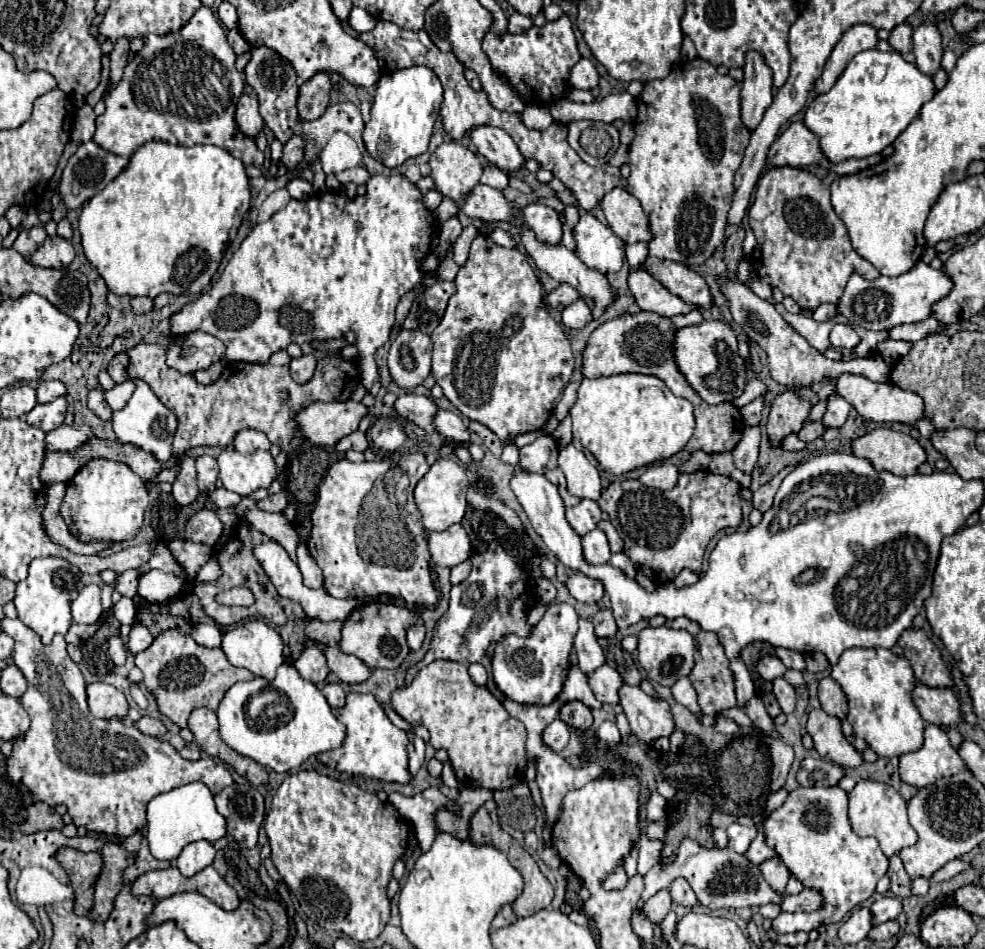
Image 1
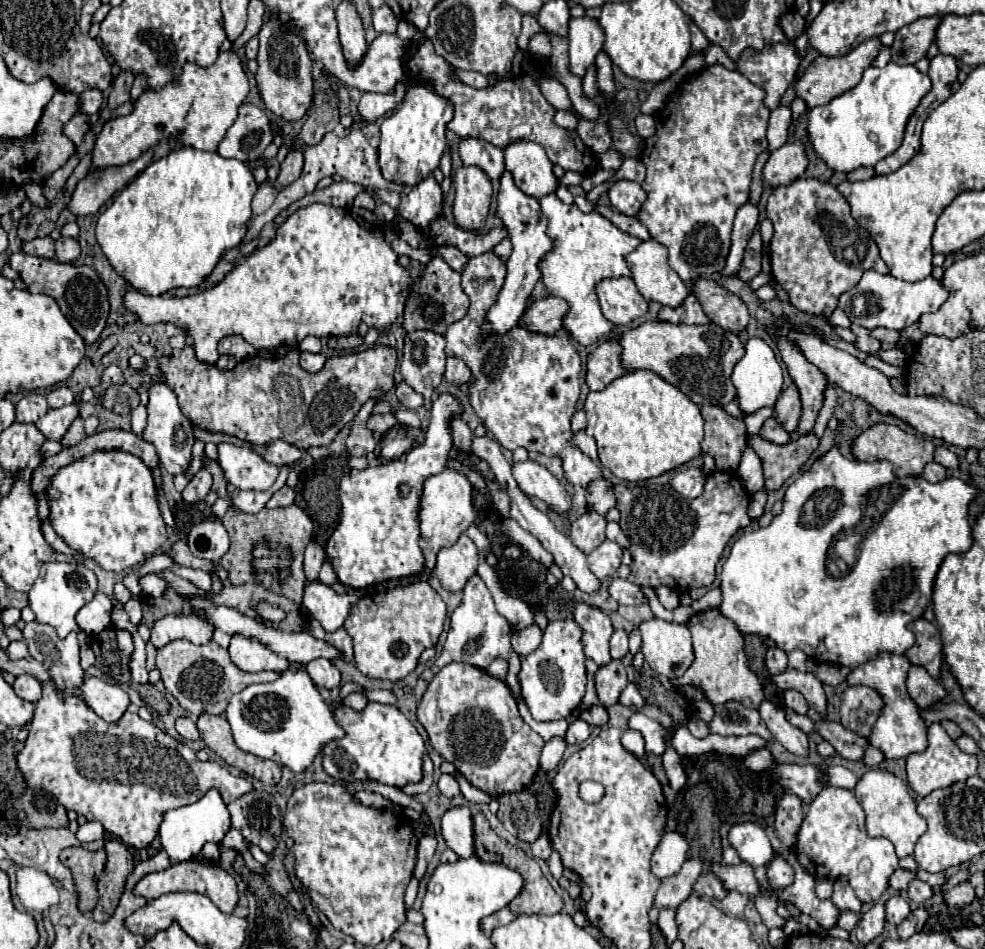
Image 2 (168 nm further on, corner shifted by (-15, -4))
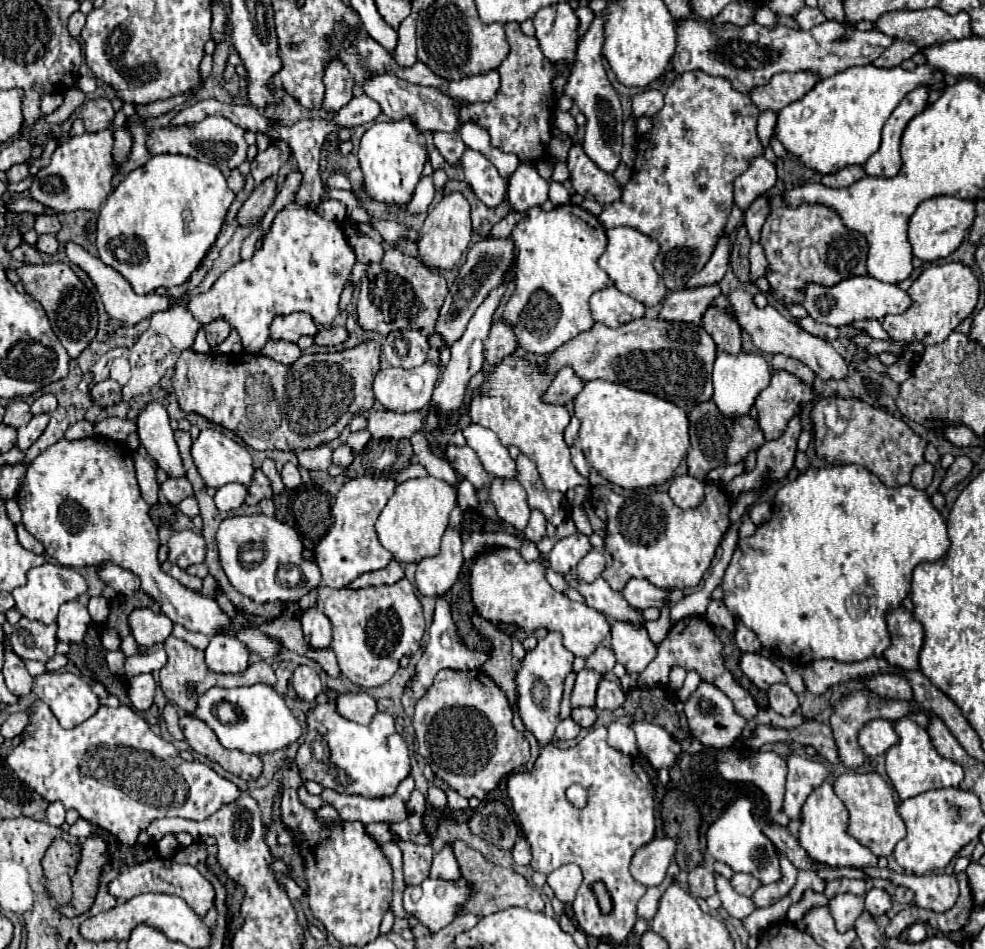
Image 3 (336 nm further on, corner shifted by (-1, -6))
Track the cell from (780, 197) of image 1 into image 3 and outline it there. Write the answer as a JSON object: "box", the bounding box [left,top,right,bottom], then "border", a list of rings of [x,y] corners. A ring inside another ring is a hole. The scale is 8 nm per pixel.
{"box":[760,194,868,306],"border":[[[782,194],[768,196],[770,214],[762,226],[760,244],[764,246],[768,272],[766,280],[770,284],[770,296],[786,306],[786,304],[800,304],[802,290],[806,290],[806,282],[814,282],[820,286],[834,286],[850,276],[866,276],[866,256],[868,244],[860,232],[848,230],[836,210],[824,204],[800,204],[790,206],[784,202]],[[802,248],[816,248],[820,262],[816,266],[802,266],[798,256]]]}

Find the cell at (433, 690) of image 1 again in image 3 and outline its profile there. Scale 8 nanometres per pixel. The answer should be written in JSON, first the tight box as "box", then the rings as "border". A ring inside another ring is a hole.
{"box":[412,670,530,800],"border":[[[440,670],[434,678],[430,690],[416,702],[416,712],[412,718],[416,730],[418,752],[426,758],[436,776],[448,782],[464,798],[484,800],[498,784],[516,768],[524,766],[530,760],[528,740],[512,726],[512,708],[504,692],[494,684],[494,680],[480,670]]]}

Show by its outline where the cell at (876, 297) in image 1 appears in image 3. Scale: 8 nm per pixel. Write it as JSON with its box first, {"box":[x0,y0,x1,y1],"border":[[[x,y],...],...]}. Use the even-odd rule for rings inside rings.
{"box":[802,276,912,328],"border":[[[852,276],[832,288],[810,284],[806,288],[806,298],[802,306],[816,322],[824,322],[840,328],[856,320],[872,320],[872,318],[882,320],[888,314],[904,314],[912,306],[912,298],[898,284],[886,284],[872,276]]]}

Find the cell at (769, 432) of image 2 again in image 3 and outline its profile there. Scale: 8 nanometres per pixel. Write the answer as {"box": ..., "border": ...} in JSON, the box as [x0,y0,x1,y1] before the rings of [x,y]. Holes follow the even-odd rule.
{"box":[688,400,766,480],"border":[[[712,400],[702,402],[694,406],[694,410],[688,414],[690,420],[690,452],[688,452],[688,474],[704,480],[710,470],[722,466],[722,464],[736,464],[742,458],[746,458],[746,452],[758,450],[766,438],[760,430],[758,422],[750,416],[742,416],[734,422],[726,420],[720,410],[714,406]]]}

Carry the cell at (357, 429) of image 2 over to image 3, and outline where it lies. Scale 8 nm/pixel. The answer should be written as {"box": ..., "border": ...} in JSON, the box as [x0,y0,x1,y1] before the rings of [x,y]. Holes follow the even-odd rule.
{"box":[334,442,356,466],"border":[[[344,442],[340,444],[336,450],[334,450],[334,464],[342,464],[342,466],[350,466],[352,460],[354,460],[356,452]]]}

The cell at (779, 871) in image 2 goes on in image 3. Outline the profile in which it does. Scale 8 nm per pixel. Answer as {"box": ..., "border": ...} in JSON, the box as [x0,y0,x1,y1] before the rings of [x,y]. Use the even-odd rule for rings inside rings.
{"box":[730,874,762,898],"border":[[[734,874],[734,878],[730,882],[736,892],[740,892],[742,896],[748,896],[748,898],[762,886],[762,882],[758,882],[758,878],[754,878],[752,874]]]}

